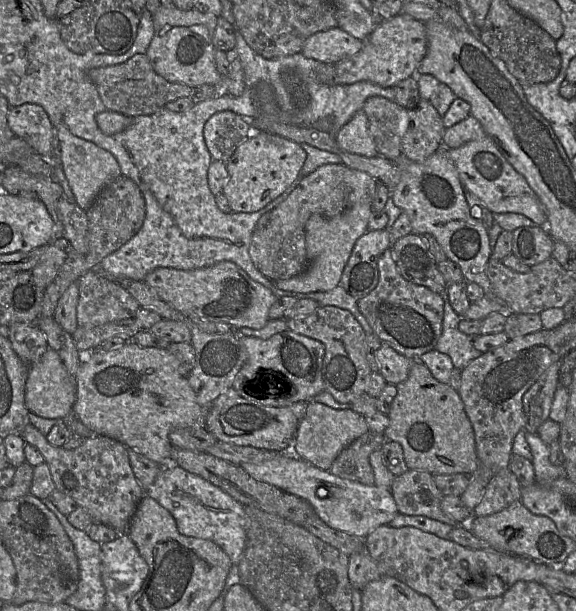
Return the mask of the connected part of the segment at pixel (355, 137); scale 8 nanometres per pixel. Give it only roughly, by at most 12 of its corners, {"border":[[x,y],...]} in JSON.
{"border":[[361,110],[335,134],[340,149],[367,157],[378,151]]}

